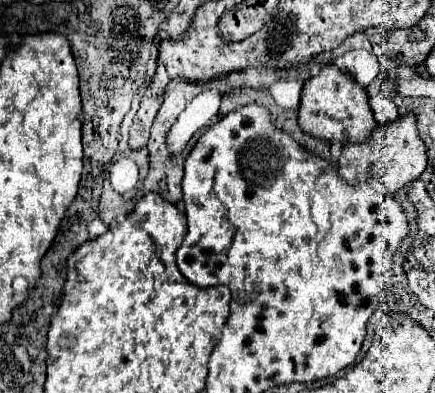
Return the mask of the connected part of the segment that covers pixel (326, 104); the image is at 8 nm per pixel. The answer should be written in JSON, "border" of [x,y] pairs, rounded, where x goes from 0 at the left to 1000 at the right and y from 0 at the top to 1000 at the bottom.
{"border":[[[759,158],[736,178],[731,193],[708,198],[699,209],[685,310],[699,336],[736,346],[754,361],[828,361],[846,351],[860,326],[860,280],[851,270],[846,229],[828,219],[800,183],[782,178],[768,158]]]}

